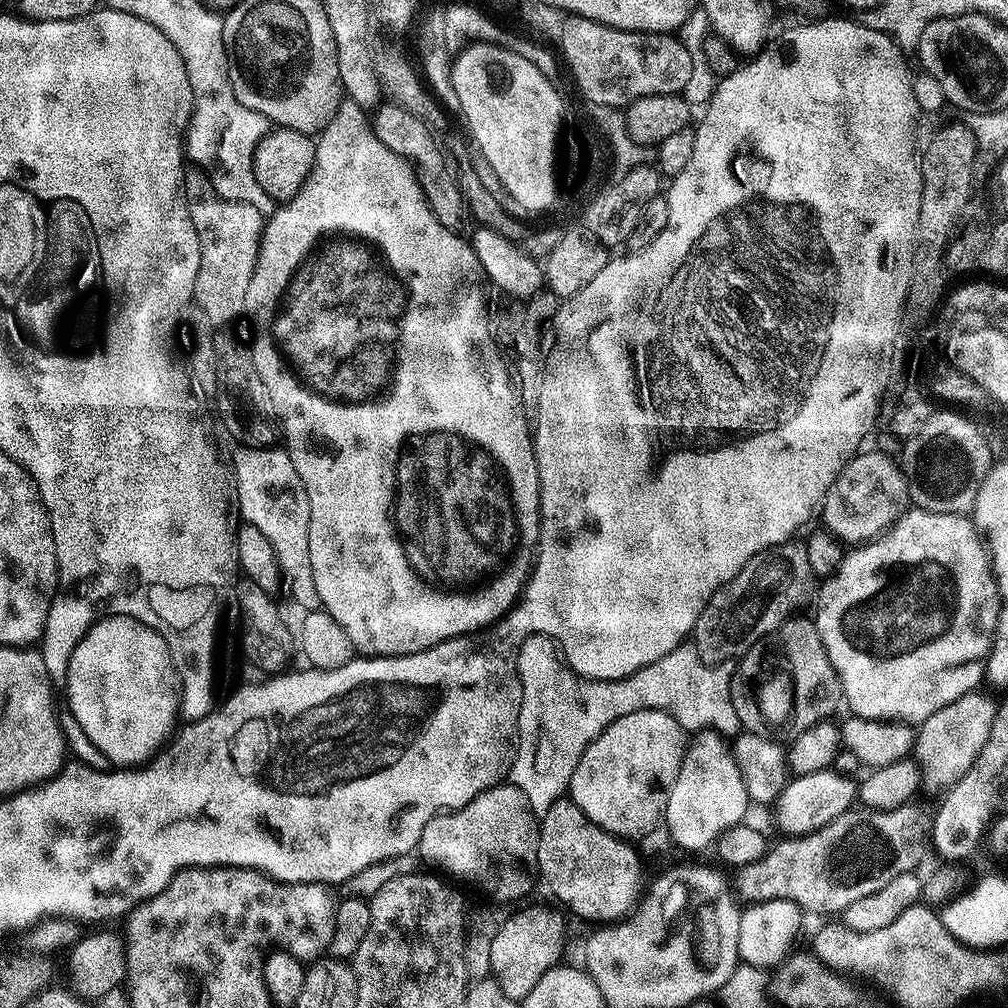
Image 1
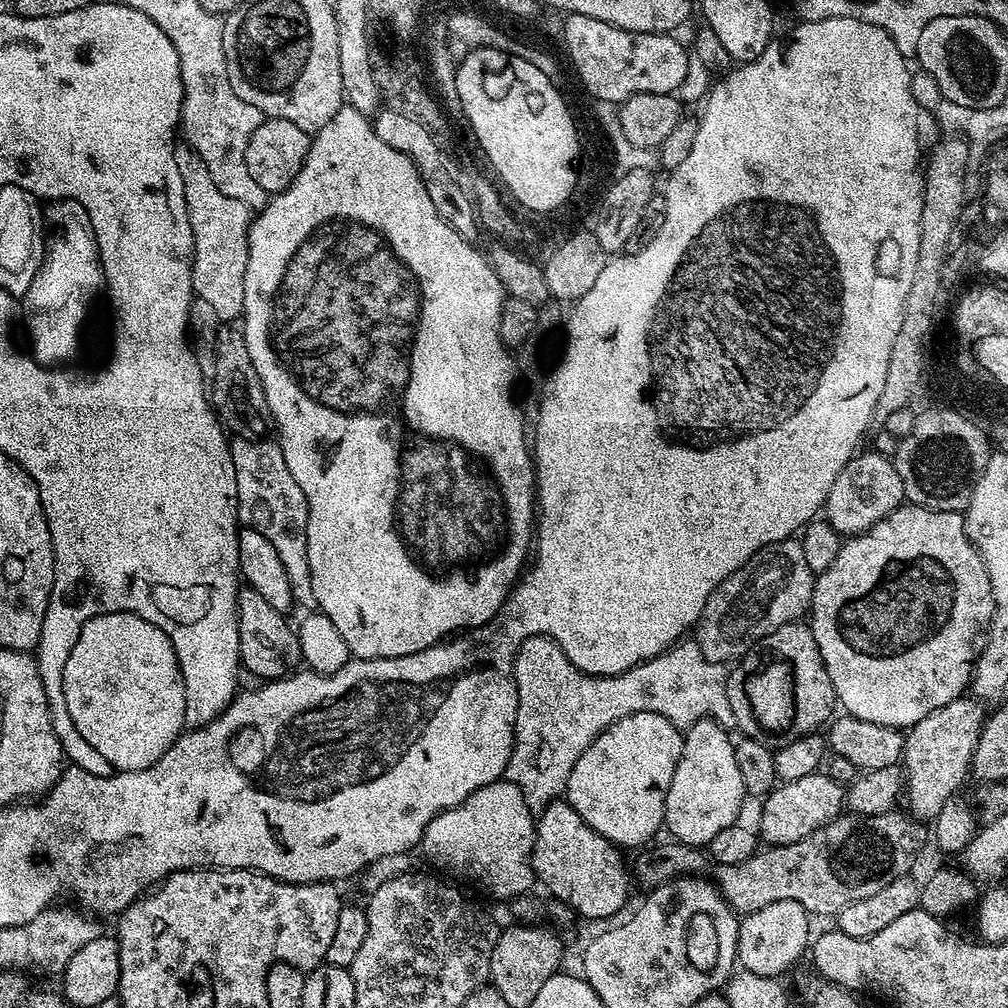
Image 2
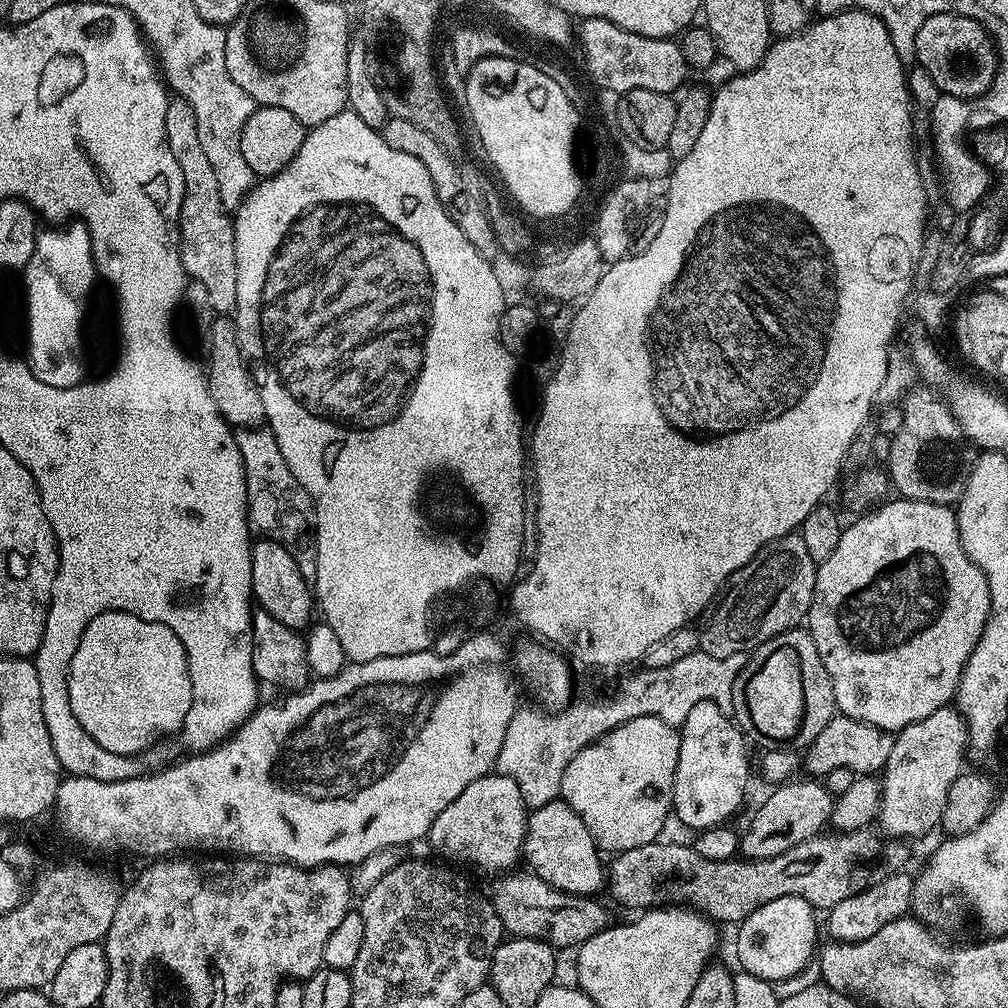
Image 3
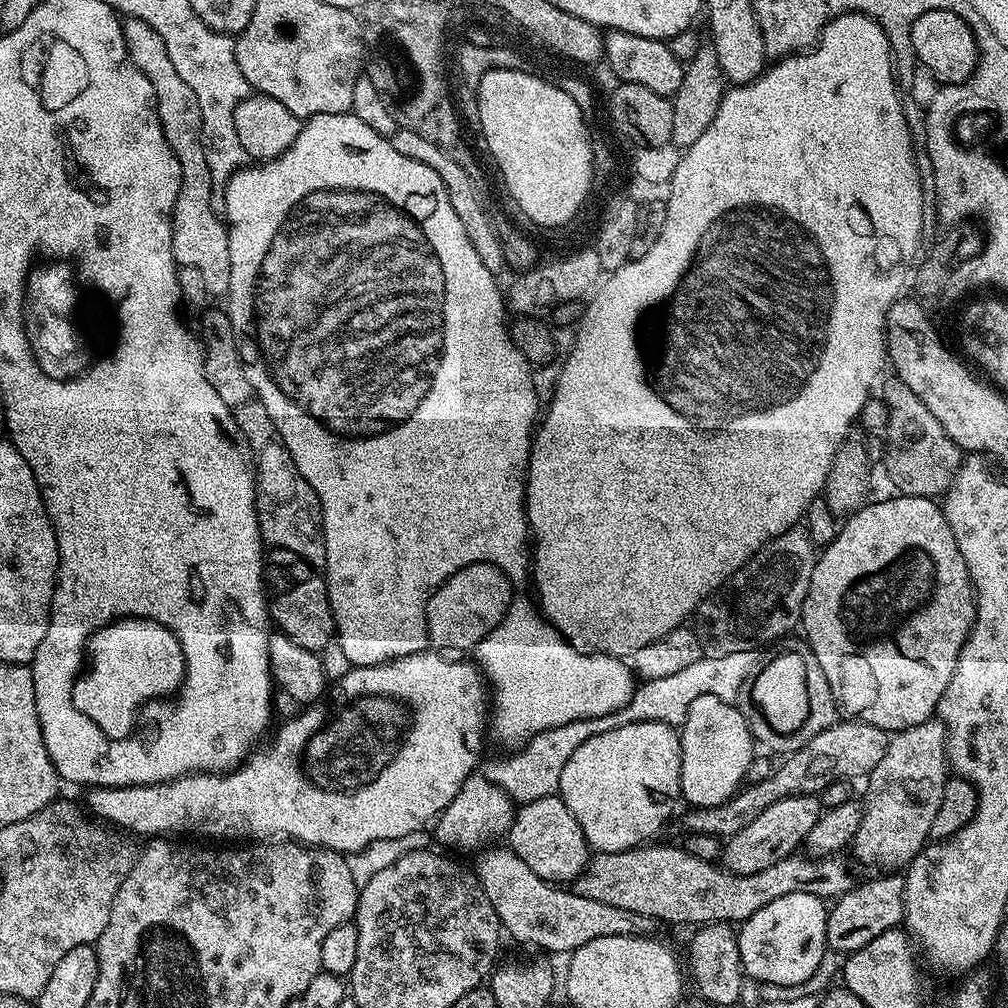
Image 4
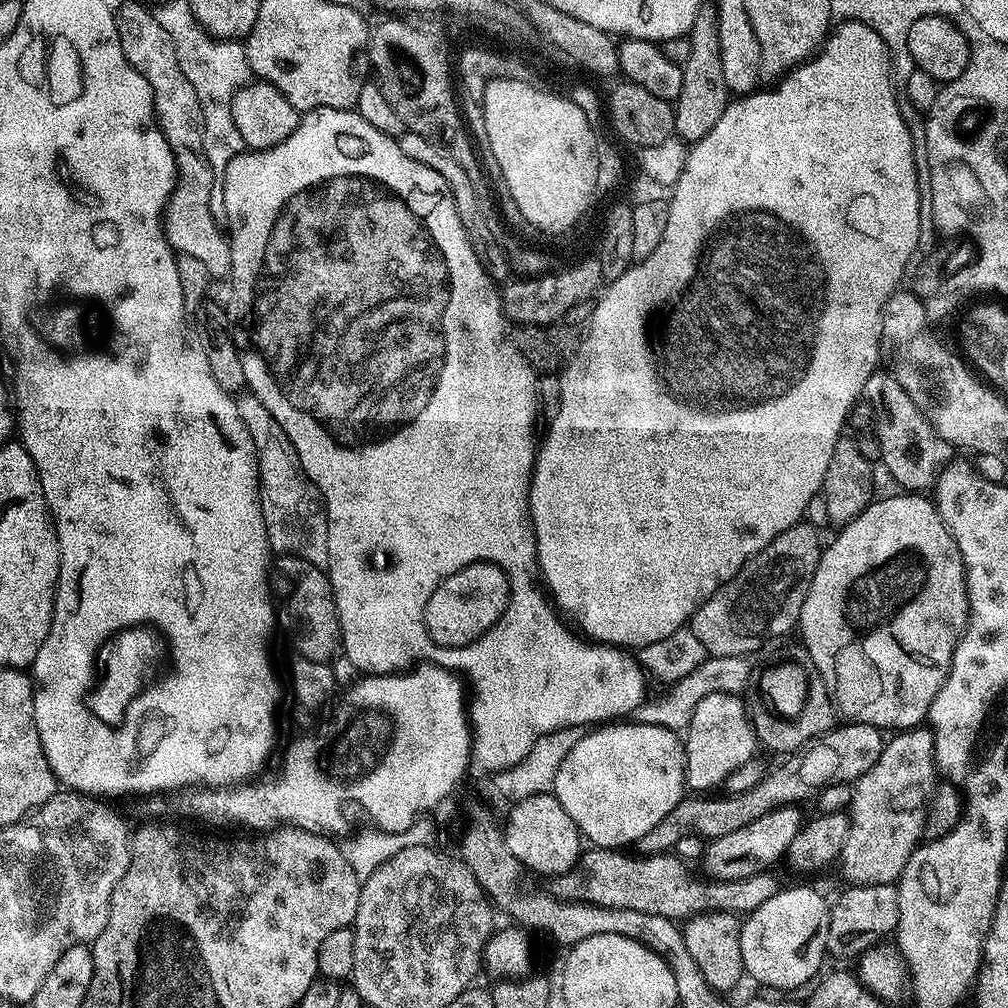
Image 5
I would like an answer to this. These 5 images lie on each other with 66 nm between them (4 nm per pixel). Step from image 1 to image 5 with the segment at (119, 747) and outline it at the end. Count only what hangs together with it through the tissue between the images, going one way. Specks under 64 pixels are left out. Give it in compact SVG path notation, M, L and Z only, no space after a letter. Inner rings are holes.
M140 626L124 629L113 636L101 649L98 658L102 678L100 680L99 677L88 698L92 713L100 721L113 726L120 723L133 697L141 691L146 664L154 654L154 640L151 635L153 636L153 633L149 629Z

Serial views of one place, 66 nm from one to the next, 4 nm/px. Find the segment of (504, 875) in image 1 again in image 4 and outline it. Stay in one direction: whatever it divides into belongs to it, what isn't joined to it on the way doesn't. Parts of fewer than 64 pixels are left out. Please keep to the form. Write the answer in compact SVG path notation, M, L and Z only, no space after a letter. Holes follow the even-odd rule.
M475 772L460 784L455 795L444 811L437 817L436 836L448 846L470 848L478 844L489 843L492 838L503 837L512 825L515 805L509 795L496 784L490 782L483 773Z

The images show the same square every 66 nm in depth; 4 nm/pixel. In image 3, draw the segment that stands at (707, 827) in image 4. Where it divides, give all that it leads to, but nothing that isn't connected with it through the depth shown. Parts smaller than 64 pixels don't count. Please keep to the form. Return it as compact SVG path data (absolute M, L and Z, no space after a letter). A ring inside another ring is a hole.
M837 714L832 717L830 722L826 722L826 726L822 726L822 734L818 734L818 738L814 738L803 753L803 771L812 778L822 778L826 774L830 774L830 770L838 770L839 768L848 768L851 772L857 774L879 773L886 766L886 758L890 758L893 739L894 736L891 731L873 724L867 724L861 720L855 720L843 714Z

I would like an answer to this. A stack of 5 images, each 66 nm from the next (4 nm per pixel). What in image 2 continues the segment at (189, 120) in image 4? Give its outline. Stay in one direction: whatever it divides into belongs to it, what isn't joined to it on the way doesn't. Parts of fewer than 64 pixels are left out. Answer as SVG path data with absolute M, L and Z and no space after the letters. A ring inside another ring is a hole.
M190 146L176 149L178 174L182 174L182 190L186 198L186 210L190 218L190 230L194 238L192 247L192 291L202 302L207 302L216 315L217 321L232 322L244 311L244 295L246 294L246 264L248 262L248 230L254 219L253 209L234 198L226 198L218 186L214 186L214 178L210 178L210 170L206 170L206 162Z

